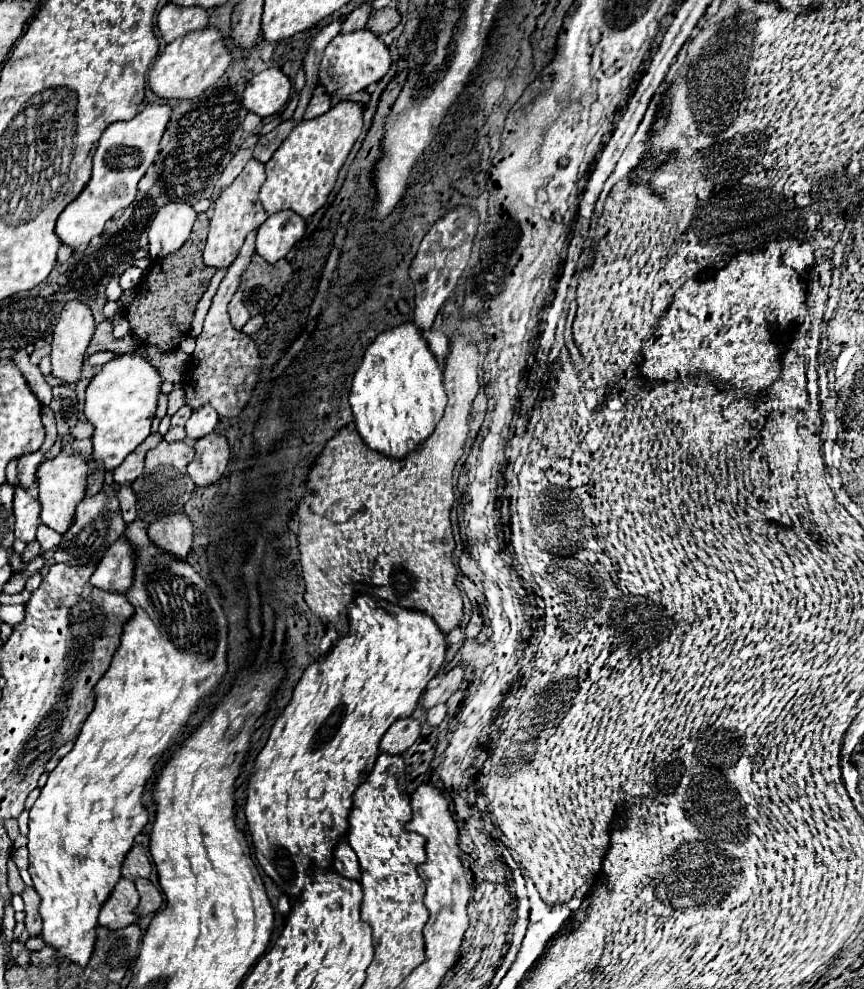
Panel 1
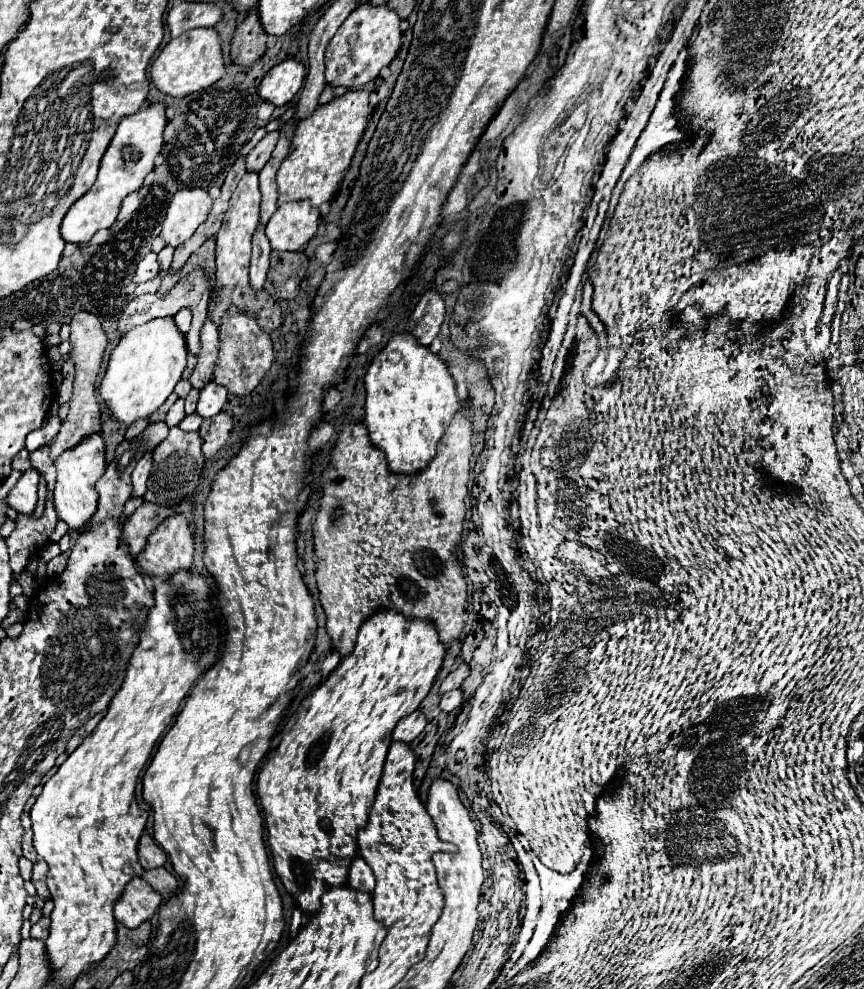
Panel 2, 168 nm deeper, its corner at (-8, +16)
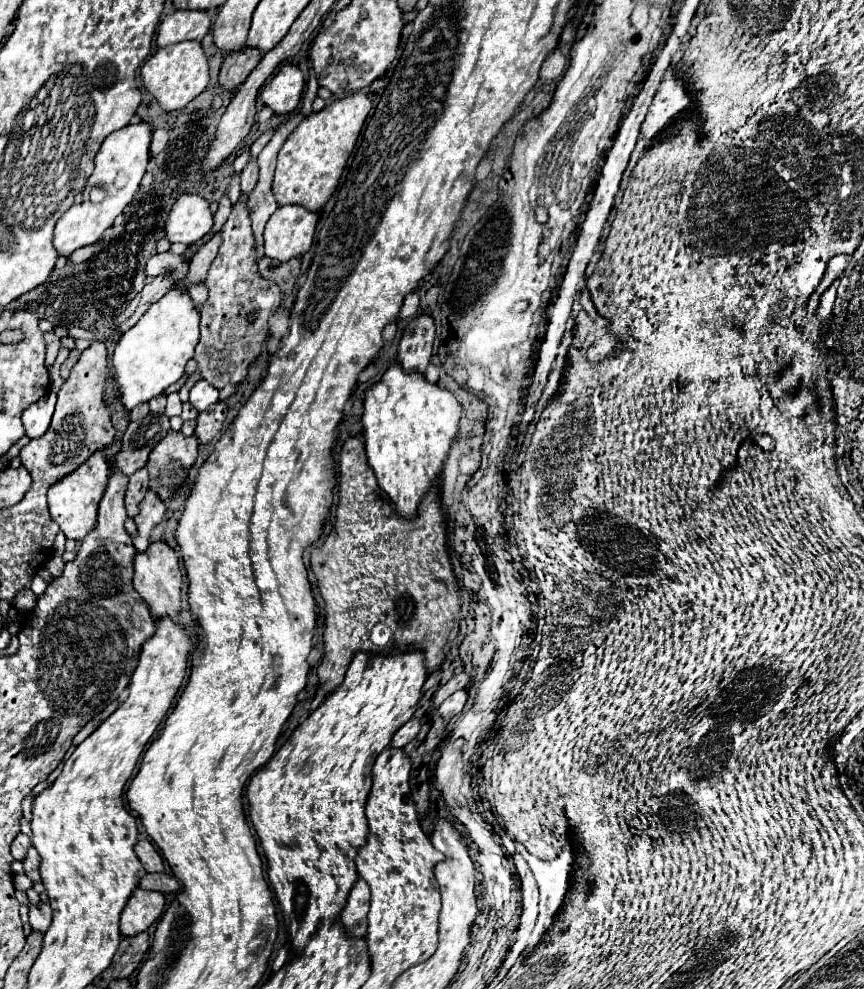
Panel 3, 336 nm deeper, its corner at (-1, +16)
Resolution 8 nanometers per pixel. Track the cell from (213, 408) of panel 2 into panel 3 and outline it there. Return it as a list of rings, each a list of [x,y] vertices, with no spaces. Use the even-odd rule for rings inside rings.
[[[198,380],[192,388],[190,388],[190,404],[198,410],[204,412],[206,408],[210,408],[212,404],[218,402],[218,390],[212,388],[206,380]]]

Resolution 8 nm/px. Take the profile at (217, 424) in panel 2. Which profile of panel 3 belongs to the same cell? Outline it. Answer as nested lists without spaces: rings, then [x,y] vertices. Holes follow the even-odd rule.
[[[216,402],[216,404],[212,404],[212,408],[208,408],[202,414],[198,414],[198,418],[196,418],[196,422],[198,422],[196,438],[202,444],[210,442],[216,434],[220,434],[224,418],[226,418],[226,412],[228,412],[228,406],[224,402]]]

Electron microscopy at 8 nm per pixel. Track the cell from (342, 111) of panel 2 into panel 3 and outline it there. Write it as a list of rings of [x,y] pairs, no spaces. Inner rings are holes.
[[[354,92],[342,100],[334,100],[322,112],[312,112],[304,118],[288,136],[278,152],[278,164],[274,174],[274,196],[280,206],[300,204],[312,212],[318,212],[330,196],[336,192],[346,162],[356,146],[362,126],[372,110],[372,102],[364,92]]]

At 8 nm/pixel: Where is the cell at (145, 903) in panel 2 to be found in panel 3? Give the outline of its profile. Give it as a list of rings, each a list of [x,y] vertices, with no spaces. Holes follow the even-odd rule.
[[[138,888],[136,894],[128,900],[126,908],[122,910],[120,918],[120,932],[122,936],[136,936],[154,924],[164,912],[164,894],[148,892]]]

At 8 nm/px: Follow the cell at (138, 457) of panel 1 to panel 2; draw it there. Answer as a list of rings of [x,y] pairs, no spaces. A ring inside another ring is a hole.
[[[145,452],[143,458],[137,462],[135,470],[133,470],[133,496],[143,496],[147,490],[147,478],[149,478],[149,470],[153,464],[153,456],[151,452]]]

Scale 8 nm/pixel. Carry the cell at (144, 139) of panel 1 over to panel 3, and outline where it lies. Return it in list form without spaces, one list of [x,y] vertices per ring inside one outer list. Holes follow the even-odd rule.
[[[138,122],[116,130],[102,142],[96,154],[96,168],[88,178],[86,188],[82,190],[82,200],[76,202],[56,224],[54,248],[60,256],[68,258],[74,250],[98,242],[102,234],[112,226],[114,218],[122,214],[122,210],[132,202],[150,160],[150,138],[150,126],[146,122]]]

